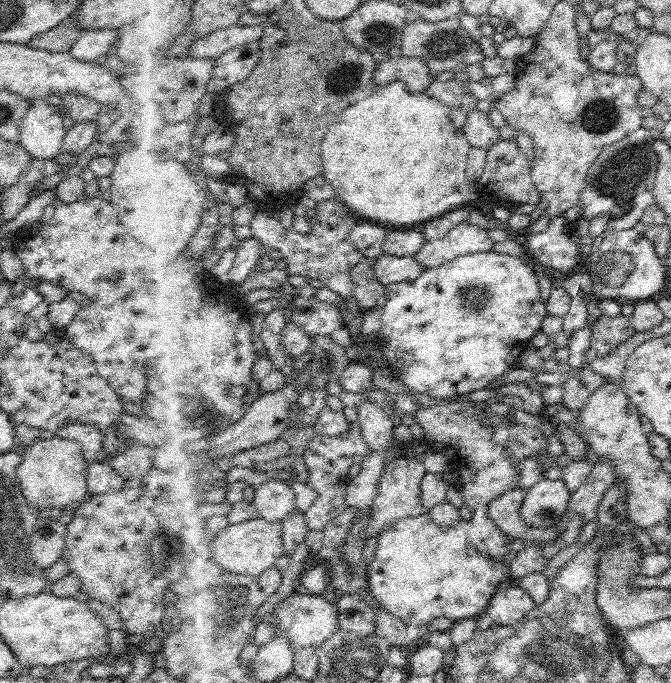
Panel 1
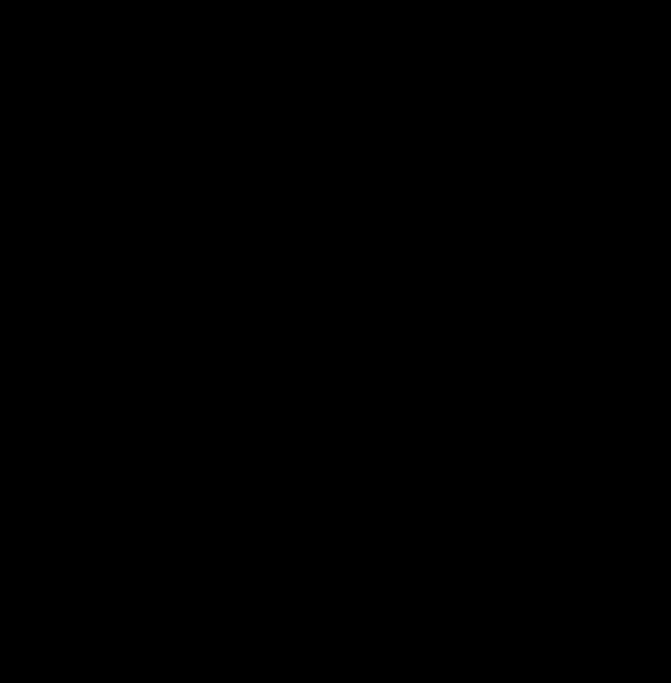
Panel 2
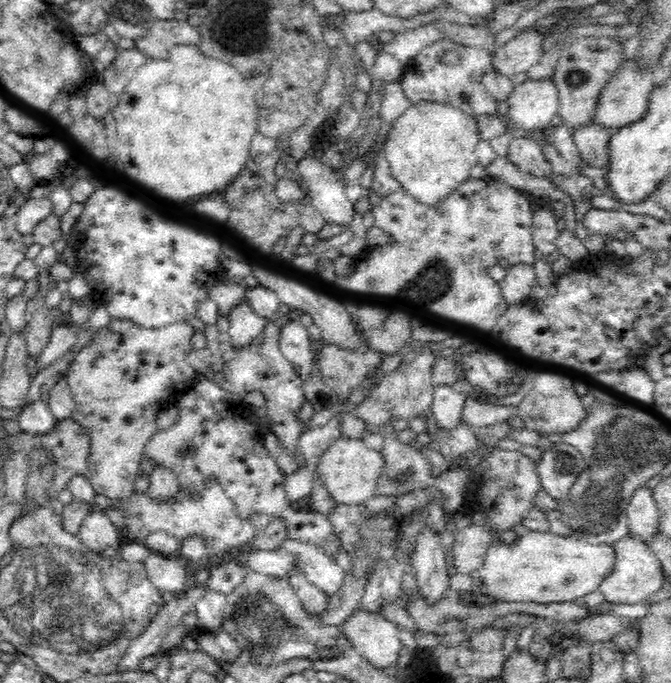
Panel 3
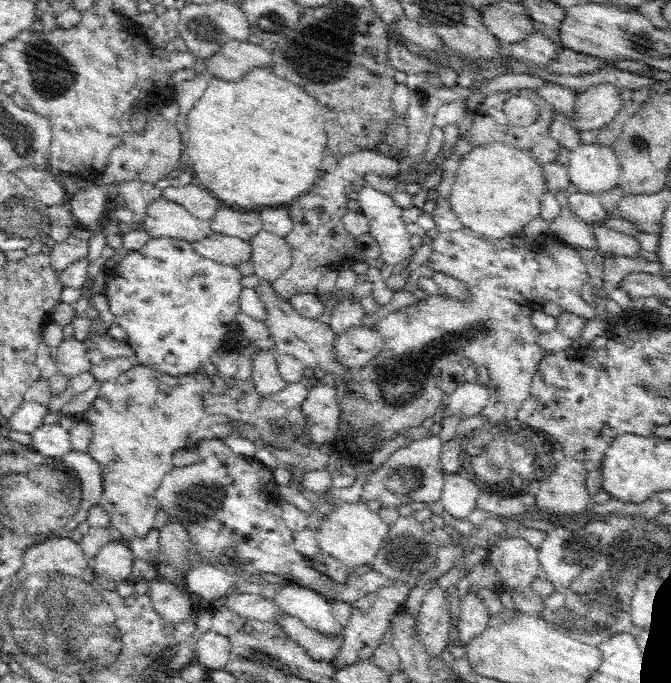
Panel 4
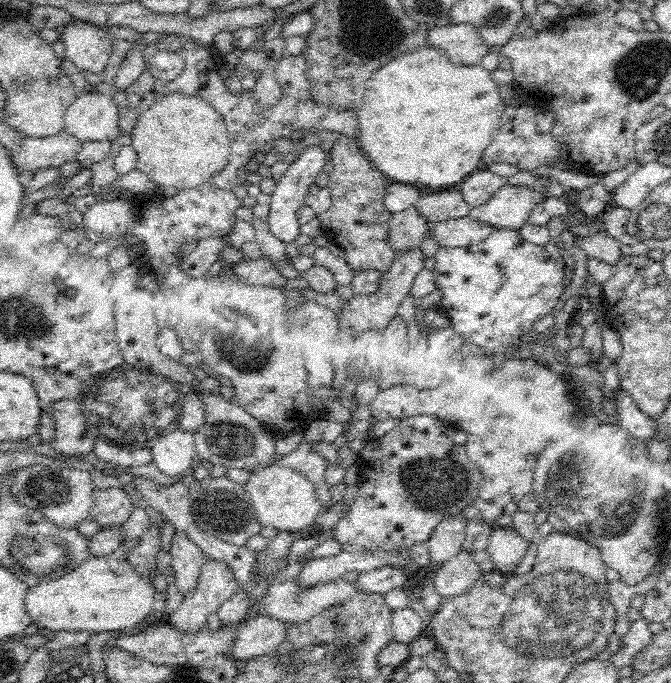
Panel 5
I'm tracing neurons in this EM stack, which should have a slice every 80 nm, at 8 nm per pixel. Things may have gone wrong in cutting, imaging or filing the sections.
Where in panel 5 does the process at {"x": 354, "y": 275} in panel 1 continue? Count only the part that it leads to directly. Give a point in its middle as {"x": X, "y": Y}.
{"x": 406, "y": 230}

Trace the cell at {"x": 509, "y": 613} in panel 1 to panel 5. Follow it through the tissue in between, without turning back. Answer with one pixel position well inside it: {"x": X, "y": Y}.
{"x": 505, "y": 548}

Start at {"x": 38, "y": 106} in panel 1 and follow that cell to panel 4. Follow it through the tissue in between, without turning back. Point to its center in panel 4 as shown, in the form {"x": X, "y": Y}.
{"x": 594, "y": 169}

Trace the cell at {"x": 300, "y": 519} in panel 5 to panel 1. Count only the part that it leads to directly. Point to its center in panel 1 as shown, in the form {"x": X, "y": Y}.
{"x": 248, "y": 548}

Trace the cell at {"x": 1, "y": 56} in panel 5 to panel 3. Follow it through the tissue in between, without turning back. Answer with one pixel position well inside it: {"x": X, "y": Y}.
{"x": 584, "y": 67}

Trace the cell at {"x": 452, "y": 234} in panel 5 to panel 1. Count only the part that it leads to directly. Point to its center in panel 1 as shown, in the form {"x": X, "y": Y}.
{"x": 387, "y": 271}

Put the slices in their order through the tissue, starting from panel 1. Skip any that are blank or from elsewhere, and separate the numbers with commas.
1, 3, 4, 5

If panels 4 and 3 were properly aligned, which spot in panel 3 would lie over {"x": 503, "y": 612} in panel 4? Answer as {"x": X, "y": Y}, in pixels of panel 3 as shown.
{"x": 500, "y": 529}

